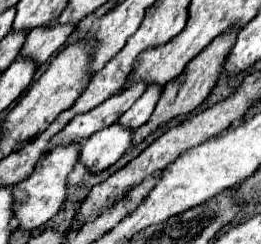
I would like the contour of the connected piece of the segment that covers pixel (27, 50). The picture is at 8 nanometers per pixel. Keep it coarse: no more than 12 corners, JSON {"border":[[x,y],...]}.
{"border":[[56,24],[28,32],[20,58],[44,64],[66,38],[74,24]]}

